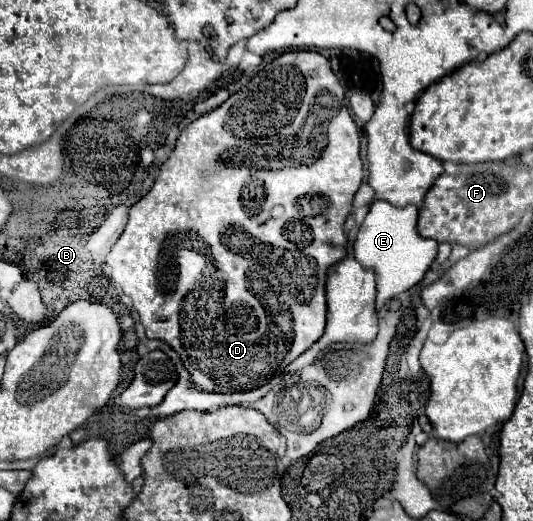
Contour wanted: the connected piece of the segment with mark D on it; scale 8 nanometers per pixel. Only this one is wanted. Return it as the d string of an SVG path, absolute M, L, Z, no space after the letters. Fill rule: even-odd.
M315 50L283 52L261 72L257 72L251 82L233 94L225 104L193 120L179 134L175 150L163 162L153 188L131 206L129 222L107 256L115 286L133 300L147 338L161 338L181 354L183 364L191 372L191 382L197 388L209 392L245 392L259 388L275 374L283 372L283 368L303 354L315 340L319 340L325 330L327 270L347 256L347 236L343 232L343 224L353 208L351 202L361 180L363 162L359 158L357 126L349 116L349 108L345 106L345 90L333 74L329 60Z

